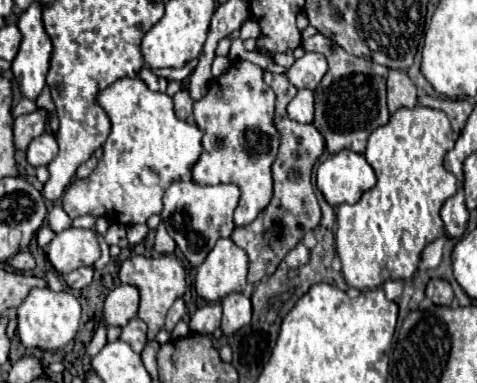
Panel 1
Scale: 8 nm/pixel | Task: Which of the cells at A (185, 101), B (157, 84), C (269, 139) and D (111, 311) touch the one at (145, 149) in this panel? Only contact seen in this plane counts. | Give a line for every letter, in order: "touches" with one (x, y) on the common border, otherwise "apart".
A: touches (175, 114)
B: touches (149, 87)
C: touches (200, 149)
D: apart

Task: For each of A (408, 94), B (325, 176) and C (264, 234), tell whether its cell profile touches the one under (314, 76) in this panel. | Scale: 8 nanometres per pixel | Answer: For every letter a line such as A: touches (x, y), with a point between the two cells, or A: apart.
A: apart
B: apart
C: touches (290, 81)

